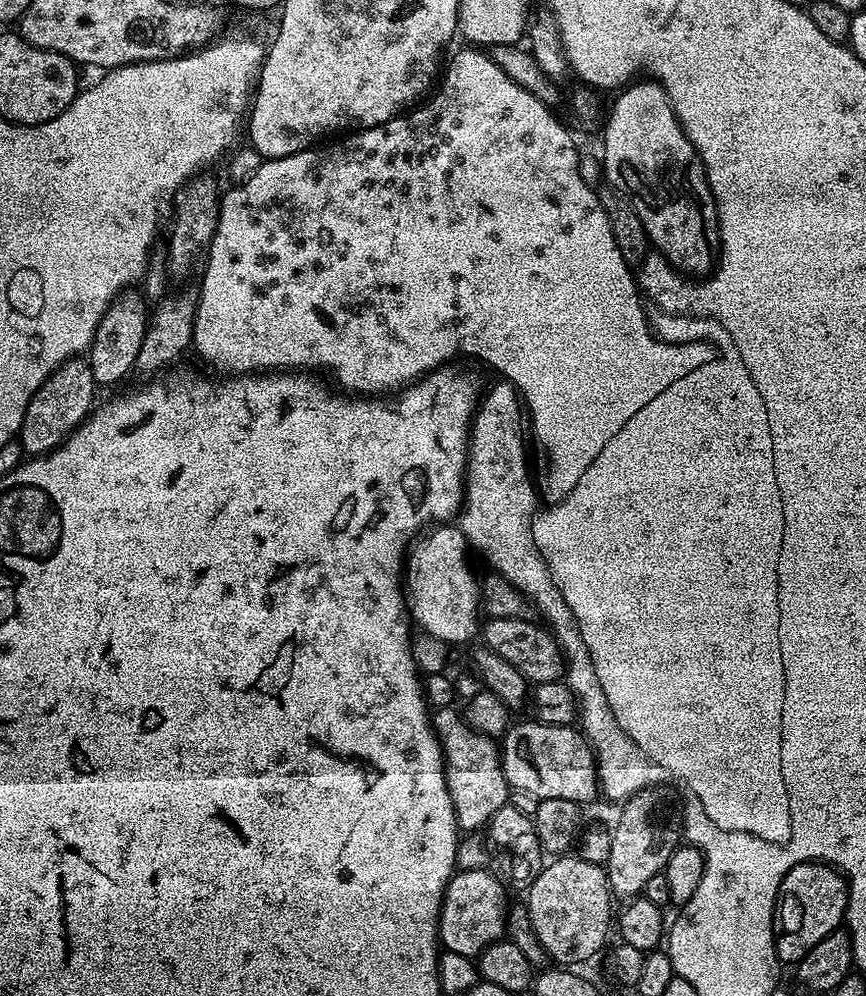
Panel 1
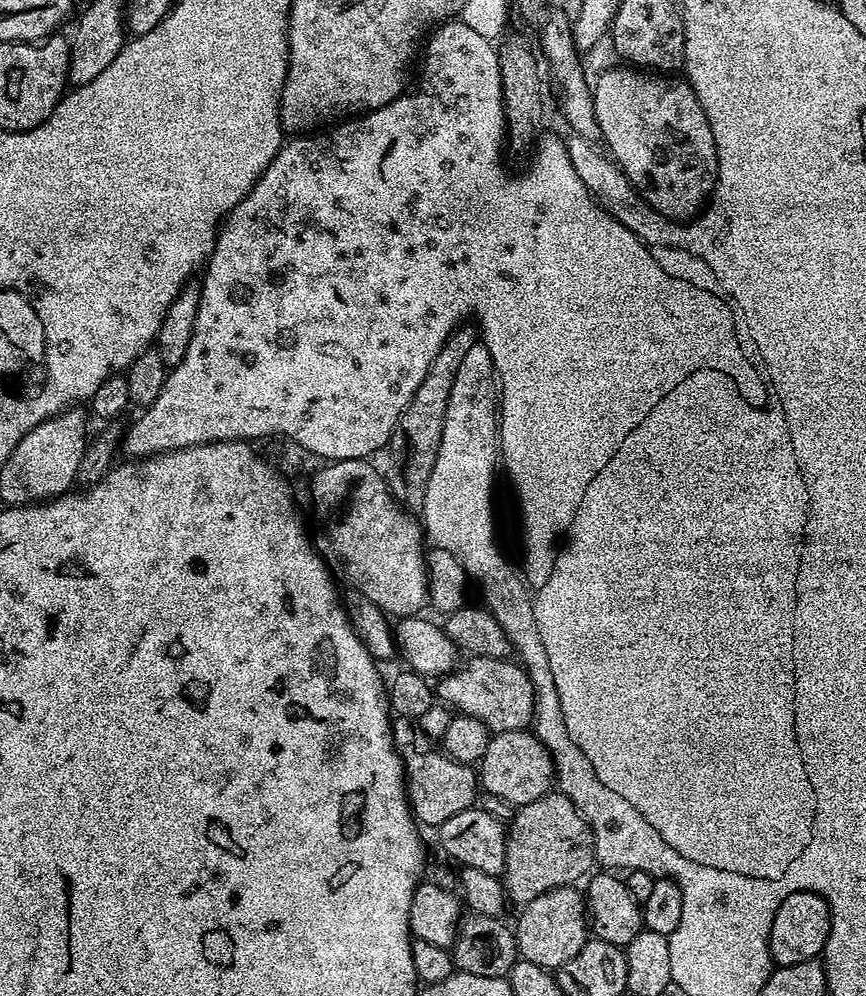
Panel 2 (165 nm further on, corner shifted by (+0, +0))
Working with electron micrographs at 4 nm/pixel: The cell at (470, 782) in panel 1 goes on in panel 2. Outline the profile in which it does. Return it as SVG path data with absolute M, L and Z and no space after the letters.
M396 716L392 720L392 741L400 761L404 763L404 787L408 790L408 807L421 825L438 826L446 822L446 818L477 803L477 769L470 764L454 762L444 755L443 751L424 735L417 721Z

